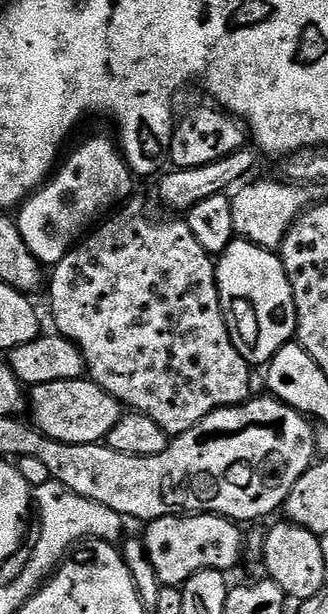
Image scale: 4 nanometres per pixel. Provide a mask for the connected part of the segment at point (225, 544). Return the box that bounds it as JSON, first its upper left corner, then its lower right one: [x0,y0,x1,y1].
[144,513,244,587]

